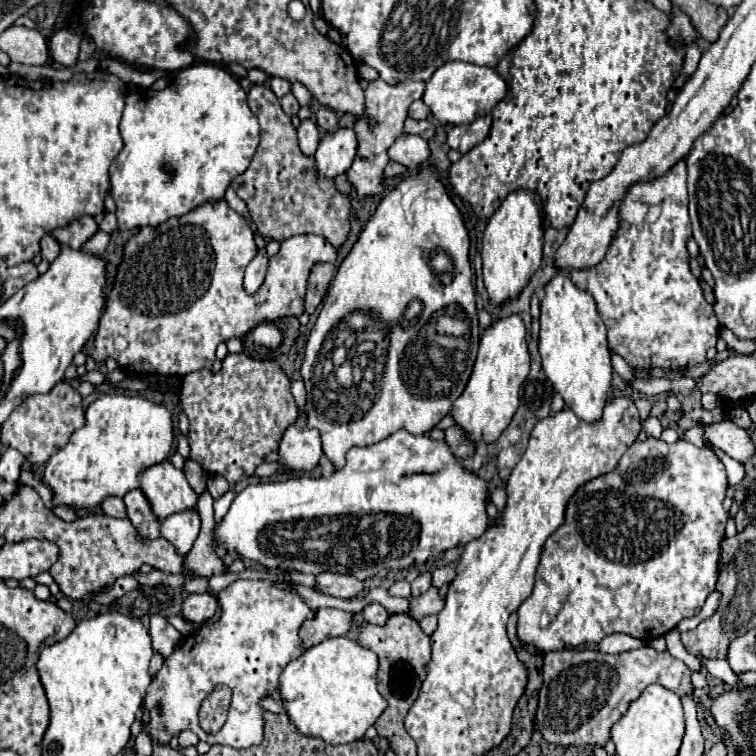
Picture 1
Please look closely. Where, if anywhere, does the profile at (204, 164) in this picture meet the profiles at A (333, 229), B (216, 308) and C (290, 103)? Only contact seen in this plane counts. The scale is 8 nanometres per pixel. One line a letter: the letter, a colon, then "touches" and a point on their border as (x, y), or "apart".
A: touches (259, 138)
B: touches (180, 215)
C: apart

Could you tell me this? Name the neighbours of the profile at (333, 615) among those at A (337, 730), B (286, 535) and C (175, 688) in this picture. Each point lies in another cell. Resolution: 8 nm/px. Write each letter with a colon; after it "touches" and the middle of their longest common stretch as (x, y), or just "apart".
A: touches (324, 639)
B: apart
C: touches (301, 626)

